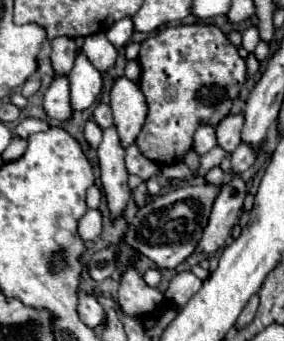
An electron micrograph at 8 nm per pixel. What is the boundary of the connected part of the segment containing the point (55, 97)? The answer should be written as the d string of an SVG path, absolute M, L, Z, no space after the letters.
M57 77L43 97L45 113L57 121L69 121L73 115L69 103L69 81L67 77Z

